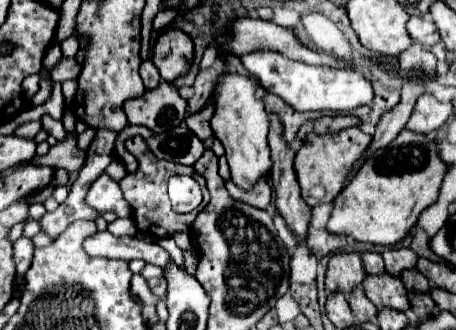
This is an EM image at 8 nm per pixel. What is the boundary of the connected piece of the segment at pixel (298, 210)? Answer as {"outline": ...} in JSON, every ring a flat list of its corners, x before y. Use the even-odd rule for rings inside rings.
{"outline":[[272,116,270,120,270,150,272,150,272,172,270,180,276,190,276,208,286,220,286,226,296,236,304,238,308,234,308,224,312,218,312,206,300,196,300,186,296,184,294,172,294,152,280,138,282,126]]}

